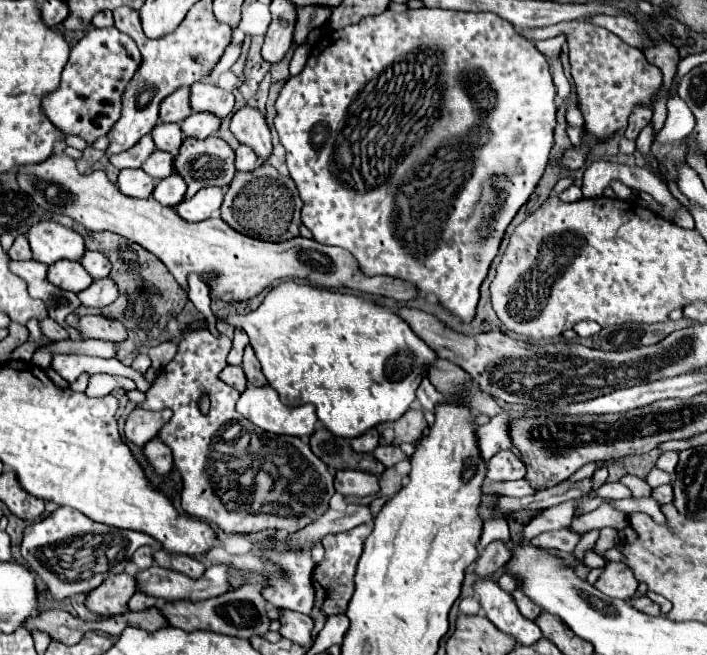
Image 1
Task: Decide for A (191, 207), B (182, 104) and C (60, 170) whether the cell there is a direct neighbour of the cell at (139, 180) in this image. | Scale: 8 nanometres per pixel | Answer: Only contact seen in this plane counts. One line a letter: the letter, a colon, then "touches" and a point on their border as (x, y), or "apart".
A: apart
B: apart
C: touches (130, 196)

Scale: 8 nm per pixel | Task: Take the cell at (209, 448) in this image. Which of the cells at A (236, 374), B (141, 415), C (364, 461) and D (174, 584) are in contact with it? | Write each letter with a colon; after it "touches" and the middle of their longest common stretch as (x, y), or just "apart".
A: touches (225, 382)
B: touches (159, 410)
C: touches (320, 459)
D: apart

